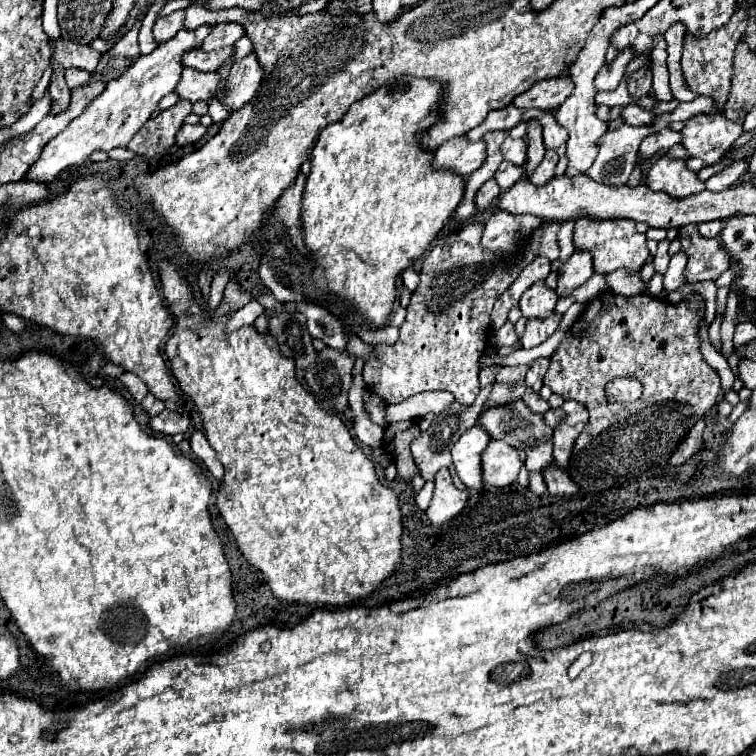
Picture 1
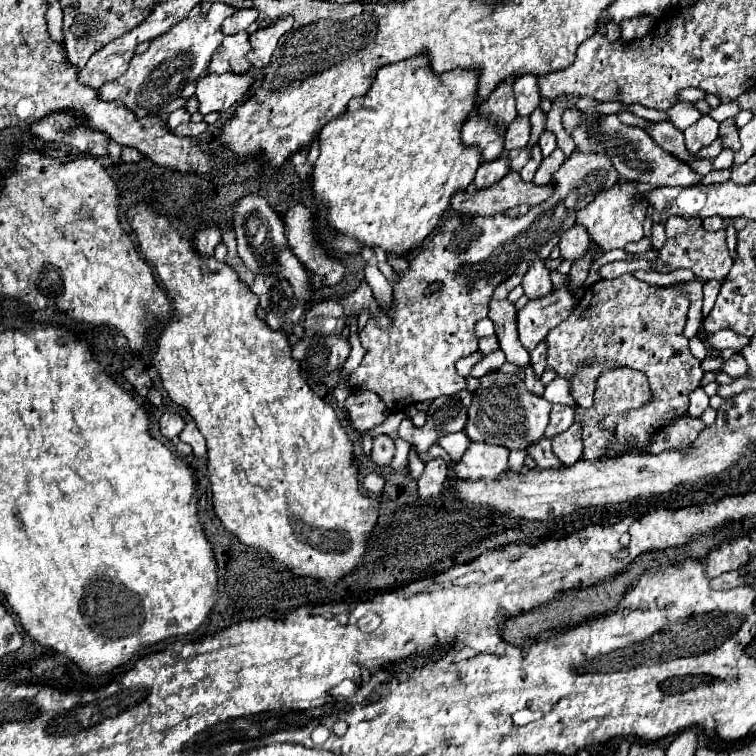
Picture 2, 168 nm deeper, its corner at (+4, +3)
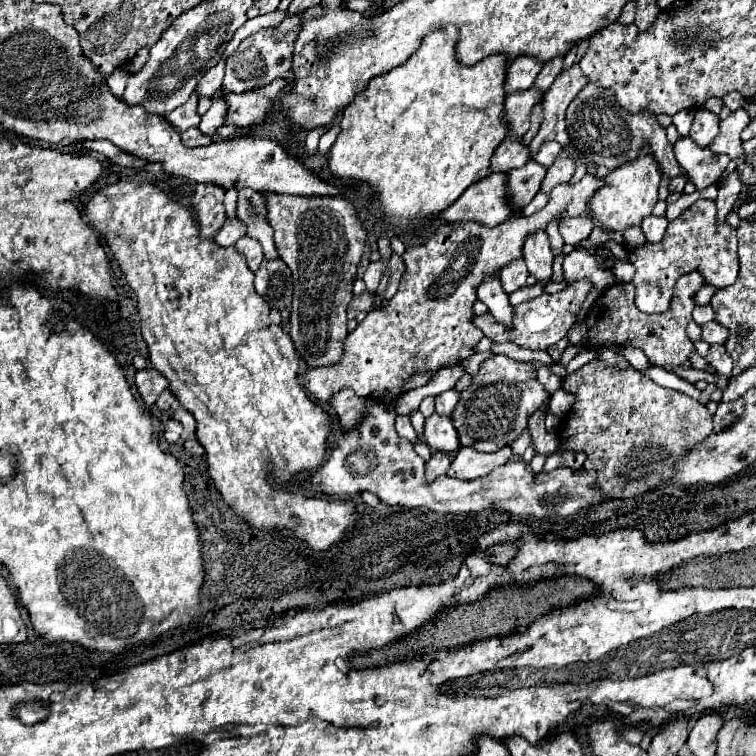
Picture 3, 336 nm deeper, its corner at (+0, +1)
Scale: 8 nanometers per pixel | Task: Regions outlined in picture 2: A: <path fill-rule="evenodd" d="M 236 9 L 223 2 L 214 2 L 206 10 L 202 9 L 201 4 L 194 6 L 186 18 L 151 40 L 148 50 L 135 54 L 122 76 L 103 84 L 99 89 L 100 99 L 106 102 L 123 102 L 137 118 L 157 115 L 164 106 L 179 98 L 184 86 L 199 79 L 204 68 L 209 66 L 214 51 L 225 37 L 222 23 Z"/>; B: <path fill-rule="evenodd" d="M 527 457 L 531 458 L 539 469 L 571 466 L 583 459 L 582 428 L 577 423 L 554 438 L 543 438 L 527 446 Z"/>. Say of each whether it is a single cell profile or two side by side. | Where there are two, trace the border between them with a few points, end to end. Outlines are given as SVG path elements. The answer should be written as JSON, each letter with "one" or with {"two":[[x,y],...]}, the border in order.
{"A":"one","B":{"two":[[551,439],[553,454],[563,465]]}}

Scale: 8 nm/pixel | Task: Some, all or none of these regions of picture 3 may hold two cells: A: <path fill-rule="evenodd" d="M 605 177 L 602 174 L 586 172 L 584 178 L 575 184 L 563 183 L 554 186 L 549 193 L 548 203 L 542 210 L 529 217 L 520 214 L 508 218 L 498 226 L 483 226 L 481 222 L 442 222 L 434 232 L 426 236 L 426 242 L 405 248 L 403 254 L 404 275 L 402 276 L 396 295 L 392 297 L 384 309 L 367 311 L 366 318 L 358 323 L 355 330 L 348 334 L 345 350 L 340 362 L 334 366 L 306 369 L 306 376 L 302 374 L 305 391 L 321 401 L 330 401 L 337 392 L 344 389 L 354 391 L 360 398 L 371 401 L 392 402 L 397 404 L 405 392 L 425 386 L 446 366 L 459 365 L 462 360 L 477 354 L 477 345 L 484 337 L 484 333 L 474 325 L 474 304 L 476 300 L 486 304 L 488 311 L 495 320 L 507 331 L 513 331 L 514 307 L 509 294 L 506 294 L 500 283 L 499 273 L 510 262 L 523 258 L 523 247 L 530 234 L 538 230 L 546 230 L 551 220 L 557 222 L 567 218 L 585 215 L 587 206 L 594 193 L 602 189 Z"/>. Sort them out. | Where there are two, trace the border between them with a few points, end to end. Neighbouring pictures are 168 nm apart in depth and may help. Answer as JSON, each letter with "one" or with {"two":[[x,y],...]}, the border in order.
{"A":{"two":[[498,275],[488,277],[477,286],[476,294],[478,298]]}}

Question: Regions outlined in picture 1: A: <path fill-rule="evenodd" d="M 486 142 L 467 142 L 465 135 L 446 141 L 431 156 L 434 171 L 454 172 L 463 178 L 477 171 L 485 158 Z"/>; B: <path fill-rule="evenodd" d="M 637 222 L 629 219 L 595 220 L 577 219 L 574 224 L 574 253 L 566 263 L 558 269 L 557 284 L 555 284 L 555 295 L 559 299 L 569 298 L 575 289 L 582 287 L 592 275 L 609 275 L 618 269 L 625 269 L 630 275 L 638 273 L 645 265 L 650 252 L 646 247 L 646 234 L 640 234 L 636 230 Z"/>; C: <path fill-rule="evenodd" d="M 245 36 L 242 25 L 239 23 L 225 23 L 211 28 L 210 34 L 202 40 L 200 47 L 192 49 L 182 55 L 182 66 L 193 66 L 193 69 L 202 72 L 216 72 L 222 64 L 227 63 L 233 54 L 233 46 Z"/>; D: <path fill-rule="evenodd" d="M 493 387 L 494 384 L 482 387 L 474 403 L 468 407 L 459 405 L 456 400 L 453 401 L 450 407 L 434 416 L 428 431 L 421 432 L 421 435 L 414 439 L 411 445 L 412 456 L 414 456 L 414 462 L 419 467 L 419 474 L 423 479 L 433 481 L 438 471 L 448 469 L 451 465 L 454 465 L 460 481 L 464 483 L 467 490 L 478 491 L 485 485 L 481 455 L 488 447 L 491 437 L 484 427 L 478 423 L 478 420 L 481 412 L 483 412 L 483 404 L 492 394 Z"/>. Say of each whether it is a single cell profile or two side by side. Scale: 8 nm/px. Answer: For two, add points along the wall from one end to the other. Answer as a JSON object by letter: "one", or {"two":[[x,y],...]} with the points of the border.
{"A":"one","B":{"two":[[575,250],[585,250],[590,255],[591,265],[595,271]]},"C":{"two":[[232,46],[229,45],[209,52],[198,48]]},"D":{"two":[[477,423],[470,426],[450,448],[450,457],[453,464]]}}

